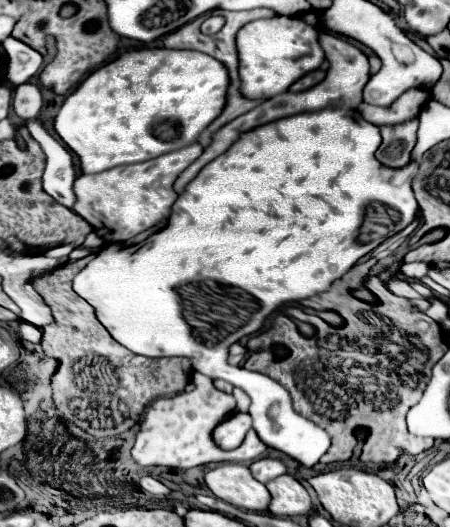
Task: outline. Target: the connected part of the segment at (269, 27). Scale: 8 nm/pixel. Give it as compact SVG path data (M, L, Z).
M272 16L254 20L238 30L236 36L240 62L240 96L246 100L268 100L286 92L298 78L320 68L326 60L320 46L320 32L298 16Z

